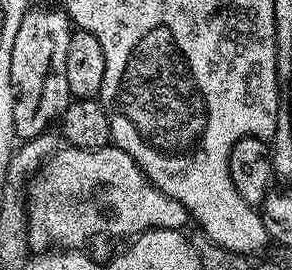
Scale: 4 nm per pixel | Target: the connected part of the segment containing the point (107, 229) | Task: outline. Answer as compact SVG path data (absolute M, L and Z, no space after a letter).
M114 146L60 147L43 161L30 180L25 188L27 237L35 254L48 249L99 254L95 252L114 240L126 241L153 228L183 230L187 220L189 224L187 208L153 186L141 166L125 150Z

